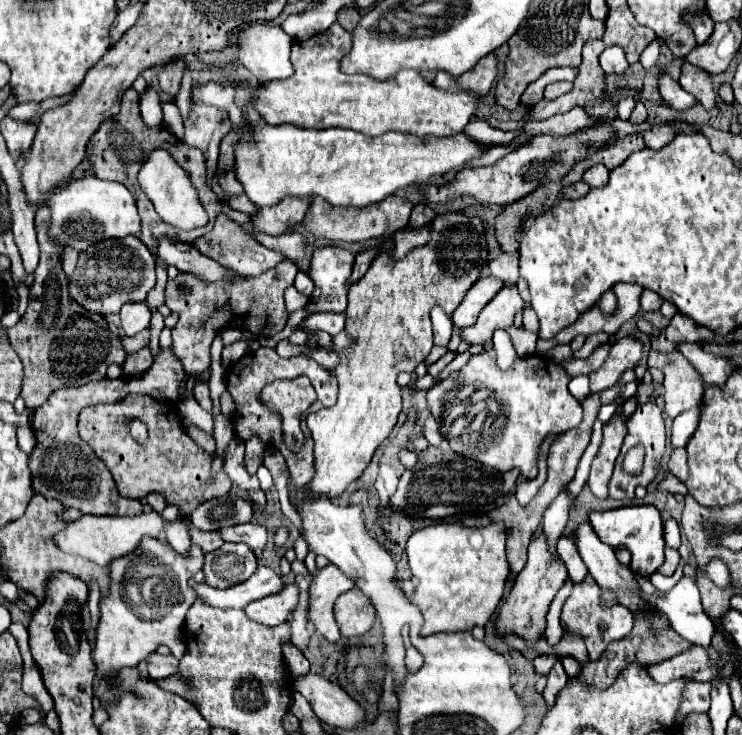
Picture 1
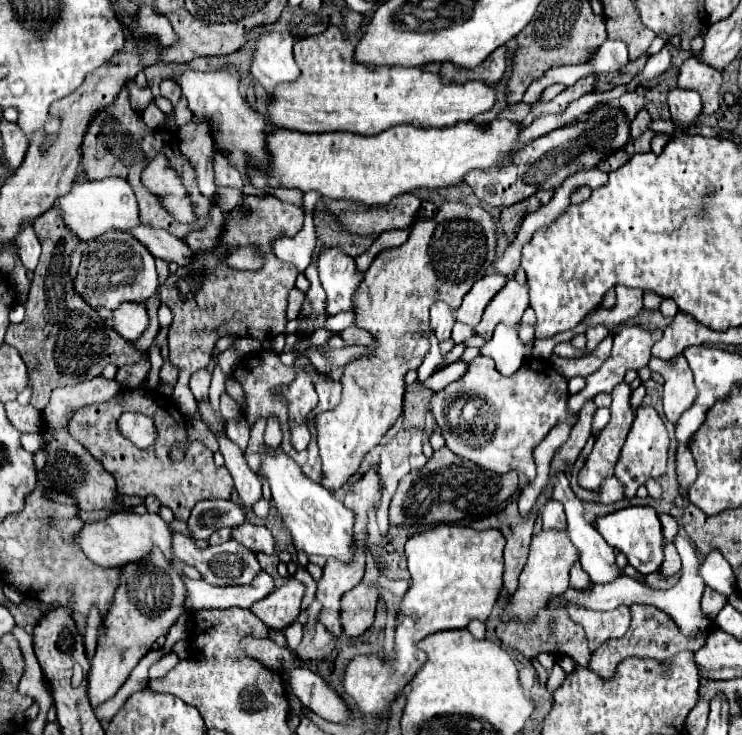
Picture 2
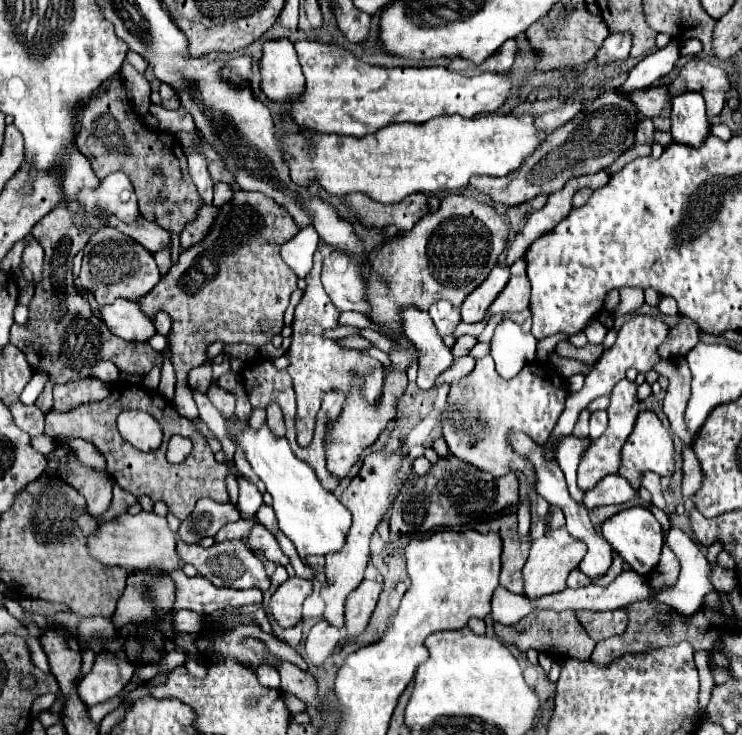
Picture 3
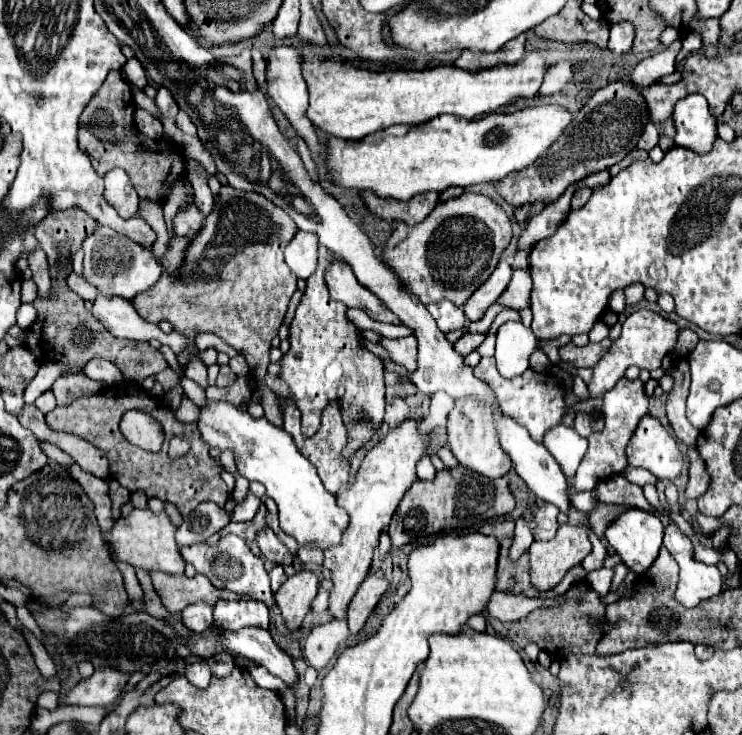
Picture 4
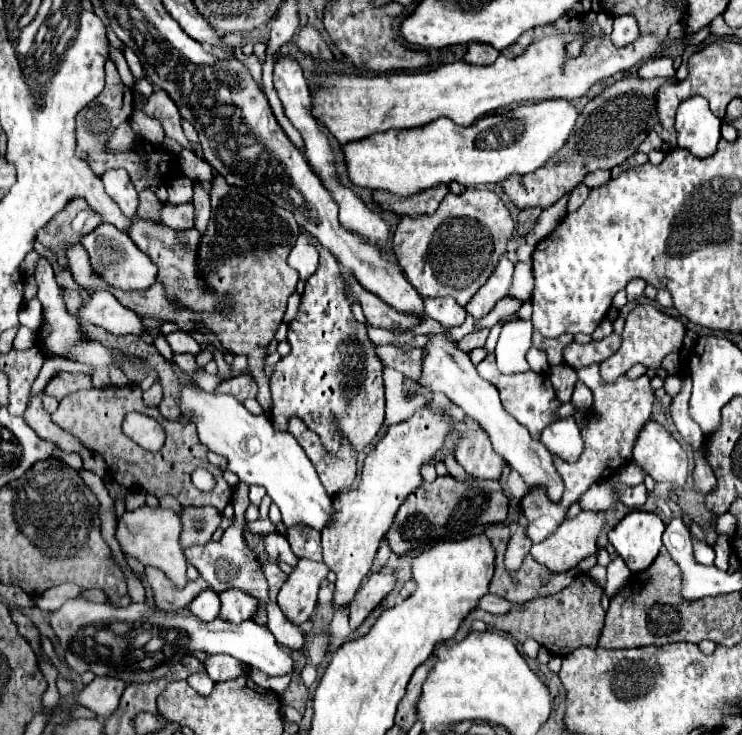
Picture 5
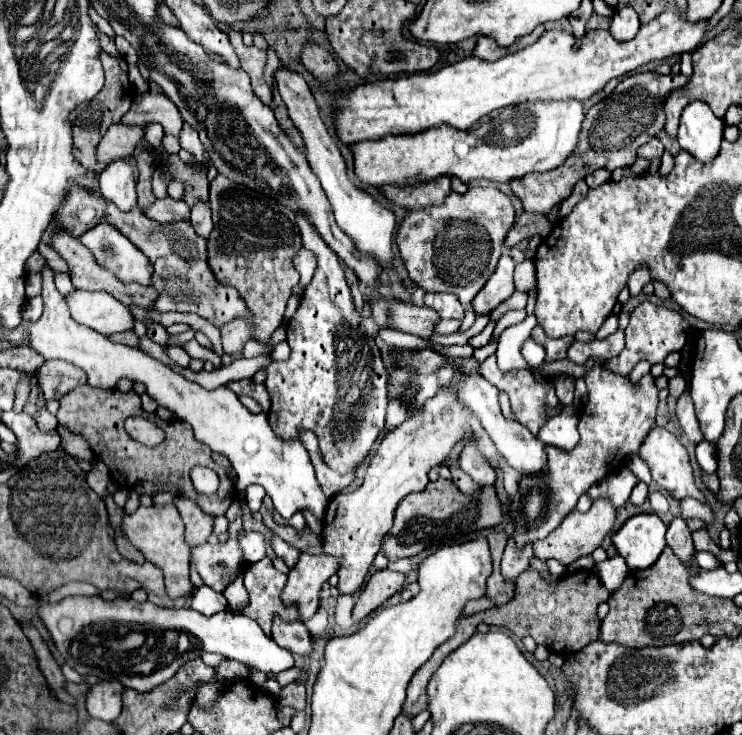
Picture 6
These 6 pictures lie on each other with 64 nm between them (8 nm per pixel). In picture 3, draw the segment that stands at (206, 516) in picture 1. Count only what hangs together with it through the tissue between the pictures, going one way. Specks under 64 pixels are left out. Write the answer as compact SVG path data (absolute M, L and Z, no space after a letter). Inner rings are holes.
M202 498L200 506L180 524L178 528L178 540L186 544L196 544L206 536L216 536L216 532L228 524L236 522L240 518L236 506L220 504L210 498Z

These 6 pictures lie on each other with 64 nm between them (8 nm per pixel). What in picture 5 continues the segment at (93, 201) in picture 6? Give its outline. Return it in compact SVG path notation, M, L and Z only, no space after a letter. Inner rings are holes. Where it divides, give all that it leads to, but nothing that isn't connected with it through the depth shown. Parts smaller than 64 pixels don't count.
M72 198L44 228L38 232L38 242L58 254L58 264L68 268L68 260L64 258L64 244L80 242L80 238L92 232L100 224L100 216L88 208L86 200Z

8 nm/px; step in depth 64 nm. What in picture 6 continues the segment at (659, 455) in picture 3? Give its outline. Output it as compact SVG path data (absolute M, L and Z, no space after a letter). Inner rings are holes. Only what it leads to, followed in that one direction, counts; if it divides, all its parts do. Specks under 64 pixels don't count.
M654 428L648 434L648 438L644 440L644 444L642 444L642 448L640 448L638 454L642 456L642 460L646 460L650 472L652 472L652 480L662 490L666 490L674 500L682 500L686 496L692 496L698 502L706 504L706 496L700 492L700 488L694 482L694 472L692 472L692 466L690 466L688 452L686 452L686 448L680 444L680 440L672 432L664 430L664 428Z

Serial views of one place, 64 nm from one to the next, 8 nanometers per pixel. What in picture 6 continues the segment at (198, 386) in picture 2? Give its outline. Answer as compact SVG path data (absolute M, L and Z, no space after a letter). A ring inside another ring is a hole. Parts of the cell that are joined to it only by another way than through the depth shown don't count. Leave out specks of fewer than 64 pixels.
M168 346L168 348L166 348L166 354L168 354L168 358L170 358L174 364L178 364L178 366L182 366L182 368L188 368L188 364L190 364L190 356L184 352L184 348Z

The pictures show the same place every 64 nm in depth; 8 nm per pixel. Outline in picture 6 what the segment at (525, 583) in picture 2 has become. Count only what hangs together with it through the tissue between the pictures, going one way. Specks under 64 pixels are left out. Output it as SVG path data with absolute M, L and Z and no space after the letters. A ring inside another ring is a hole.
M596 498L588 512L572 510L554 532L550 532L544 540L534 542L536 558L540 558L540 560L556 558L556 560L560 560L562 564L568 566L576 558L592 554L592 550L598 548L602 544L602 540L608 536L608 532L612 530L614 522L616 522L616 514L618 514L618 508L608 498Z

